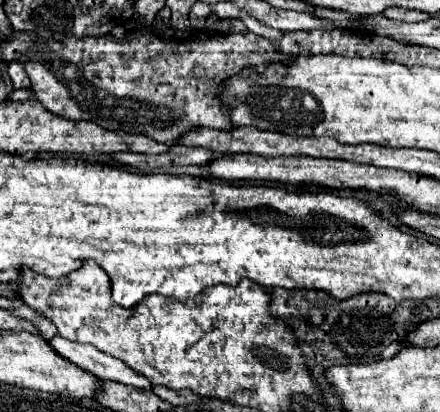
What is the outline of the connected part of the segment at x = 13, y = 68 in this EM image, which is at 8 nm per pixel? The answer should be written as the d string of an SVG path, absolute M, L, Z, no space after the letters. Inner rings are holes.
M12 61L8 65L8 75L10 75L10 79L12 79L16 89L18 87L30 87L30 79L28 79L28 75L24 71L24 65L20 61Z

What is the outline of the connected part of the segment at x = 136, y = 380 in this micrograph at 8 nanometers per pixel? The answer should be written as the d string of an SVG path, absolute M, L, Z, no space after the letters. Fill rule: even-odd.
M56 335L50 345L70 363L78 365L80 369L100 377L102 381L118 381L124 385L132 385L138 389L152 389L152 383L148 383L148 379L144 379L144 375L132 371L132 367L128 367L124 361L110 357L102 351L98 351L94 345L84 345L84 343L74 343L68 341L60 335Z

